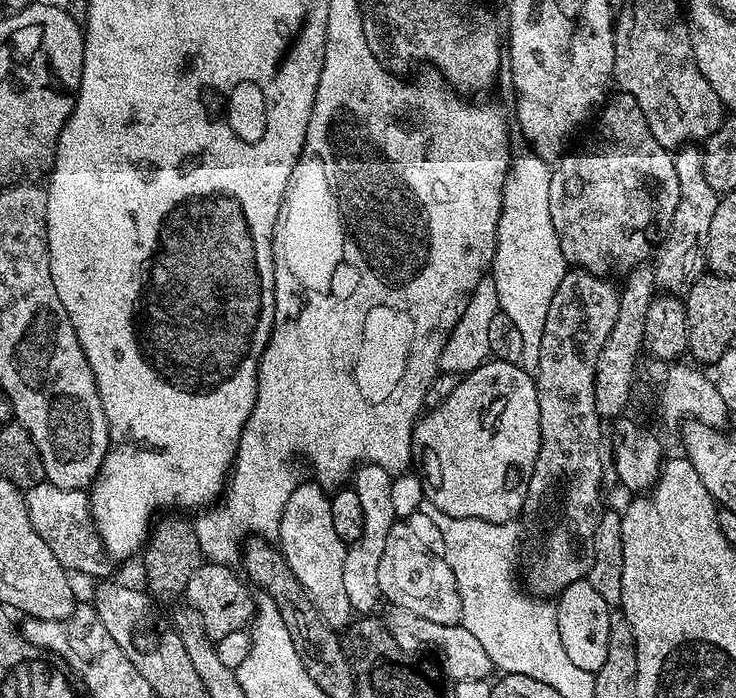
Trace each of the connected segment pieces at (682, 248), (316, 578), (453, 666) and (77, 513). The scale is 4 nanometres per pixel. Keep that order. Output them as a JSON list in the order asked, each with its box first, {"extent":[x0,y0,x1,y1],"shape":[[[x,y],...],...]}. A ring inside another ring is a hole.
[{"extent":[654,146,720,294],"shape":[[[685,146],[679,149],[674,156],[674,170],[678,172],[680,201],[678,210],[674,210],[671,224],[667,225],[666,235],[663,237],[664,245],[662,240],[655,253],[654,271],[657,289],[668,294],[684,294],[699,276],[705,275],[704,247],[710,238],[710,222],[714,218],[720,196],[706,182],[706,174],[702,174],[702,151],[699,147]]]},{"extent":[278,483,354,630],"shape":[[[297,483],[296,489],[290,494],[284,512],[280,515],[278,547],[290,570],[294,570],[294,578],[302,582],[310,602],[314,602],[318,614],[322,614],[330,627],[343,630],[354,619],[342,579],[348,545],[334,531],[334,521],[330,519],[329,493],[319,483],[311,483]]]},{"extent":[386,606,494,682],"shape":[[[395,606],[387,609],[386,623],[394,642],[404,652],[417,654],[416,652],[433,652],[436,660],[440,663],[440,668],[449,676],[452,682],[461,680],[470,682],[471,680],[488,680],[491,672],[494,672],[494,665],[490,654],[482,650],[482,645],[478,643],[478,638],[470,634],[463,624],[443,624],[442,622],[429,622],[426,618],[418,618],[418,614],[410,614],[410,610],[397,608]]]},{"extent":[24,482,113,578],"shape":[[[45,482],[27,489],[24,492],[24,501],[28,507],[30,526],[34,526],[34,530],[38,530],[42,542],[46,542],[46,546],[50,546],[50,550],[54,550],[54,558],[58,558],[60,565],[69,573],[81,572],[84,576],[100,576],[96,578],[104,578],[111,573],[108,571],[111,570],[113,561],[108,553],[104,551],[104,544],[100,541],[96,527],[92,524],[90,496],[87,491],[66,490]]]}]

